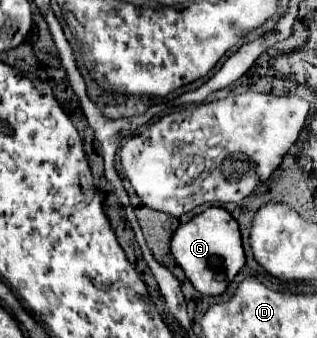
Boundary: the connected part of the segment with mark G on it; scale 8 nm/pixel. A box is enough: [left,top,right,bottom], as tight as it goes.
[172,207,244,295]

